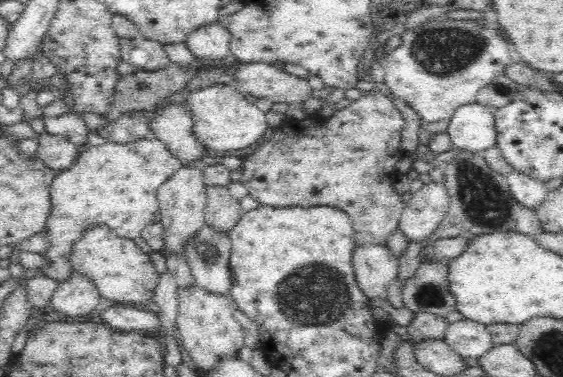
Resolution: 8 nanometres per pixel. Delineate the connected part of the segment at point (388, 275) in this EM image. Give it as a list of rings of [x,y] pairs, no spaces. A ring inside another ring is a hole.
[[[385,244],[356,246],[352,265],[357,284],[369,300],[386,297],[387,288],[398,275],[399,258]]]

